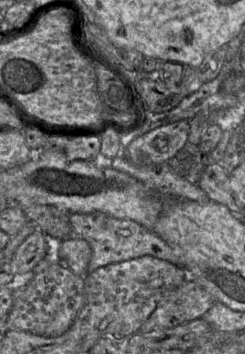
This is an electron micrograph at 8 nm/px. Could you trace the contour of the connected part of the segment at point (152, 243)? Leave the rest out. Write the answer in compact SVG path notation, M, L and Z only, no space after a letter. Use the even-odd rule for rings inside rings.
M103 212L68 213L68 215L73 237L87 241L92 250L87 274L109 264L129 261L142 256L152 256L180 266L180 260L173 248L156 233L136 221L118 219Z

